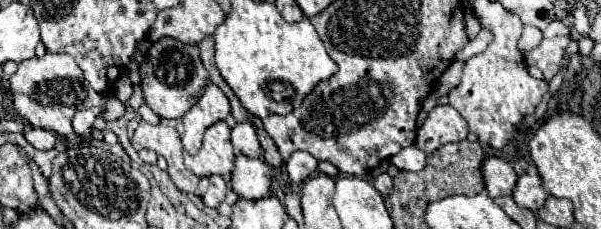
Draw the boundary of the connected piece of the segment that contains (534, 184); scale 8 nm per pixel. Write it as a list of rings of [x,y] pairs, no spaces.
[[[525,173],[519,177],[515,189],[513,189],[513,199],[519,207],[537,211],[543,207],[547,193],[541,185],[541,177],[537,173]]]

